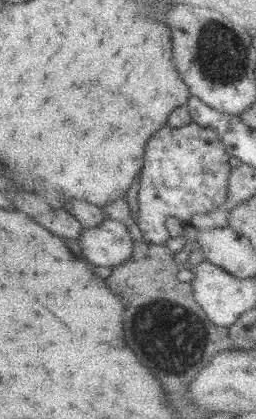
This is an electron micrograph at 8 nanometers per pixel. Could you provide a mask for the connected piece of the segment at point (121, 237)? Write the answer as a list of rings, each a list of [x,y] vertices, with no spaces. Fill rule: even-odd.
[[[106,218],[98,227],[84,229],[80,248],[94,266],[111,268],[128,261],[134,250],[128,228],[120,220]]]

